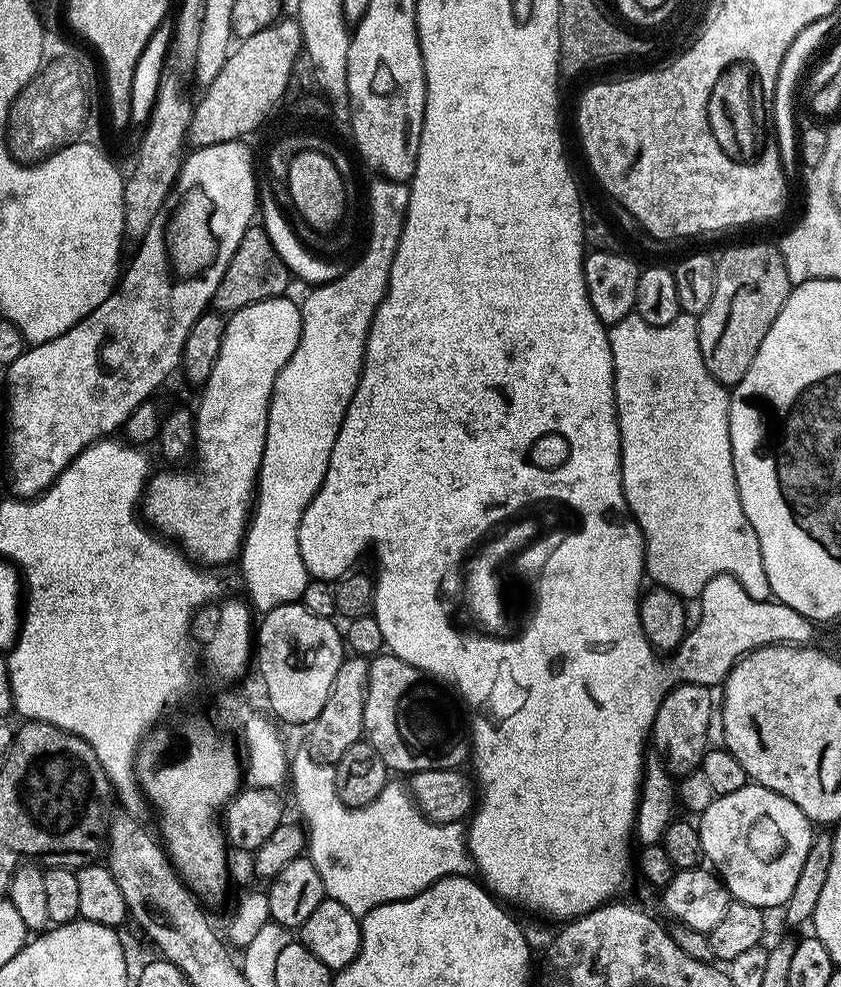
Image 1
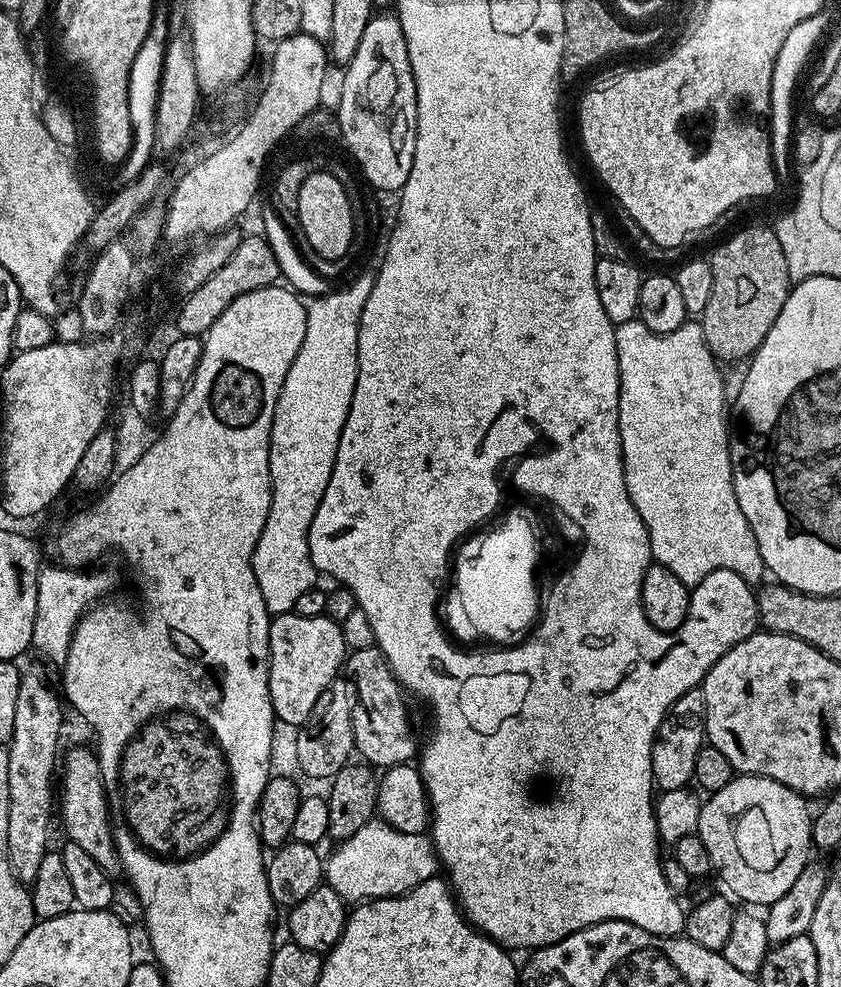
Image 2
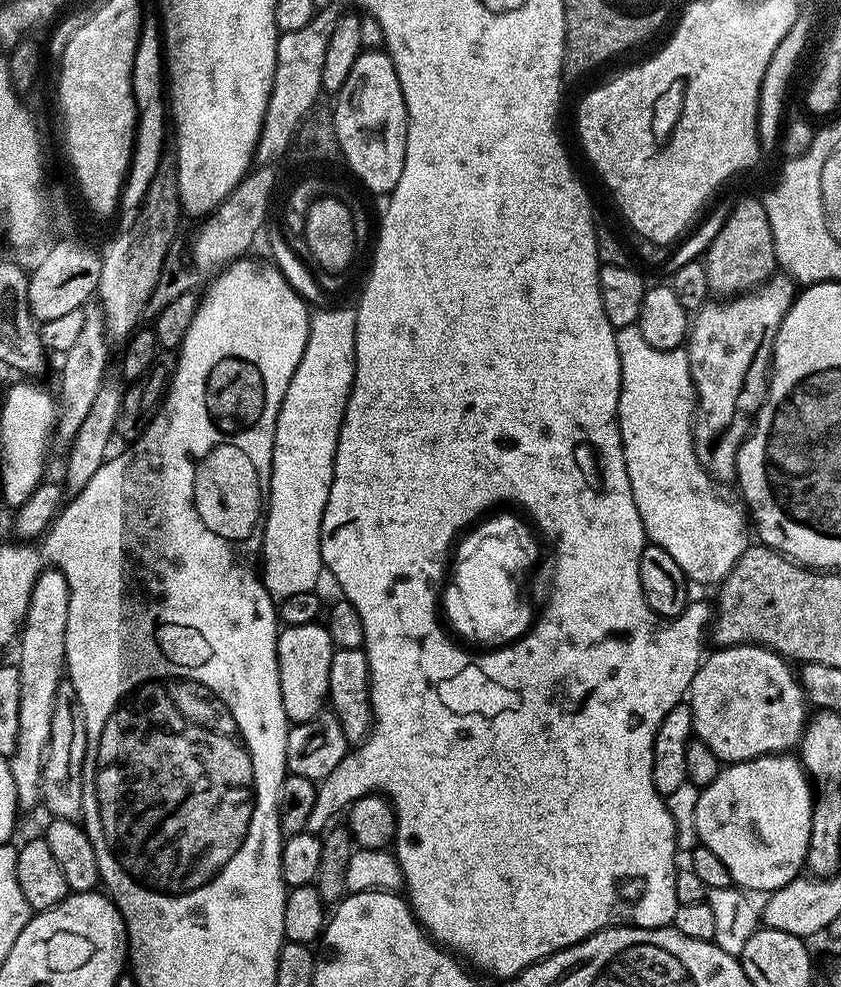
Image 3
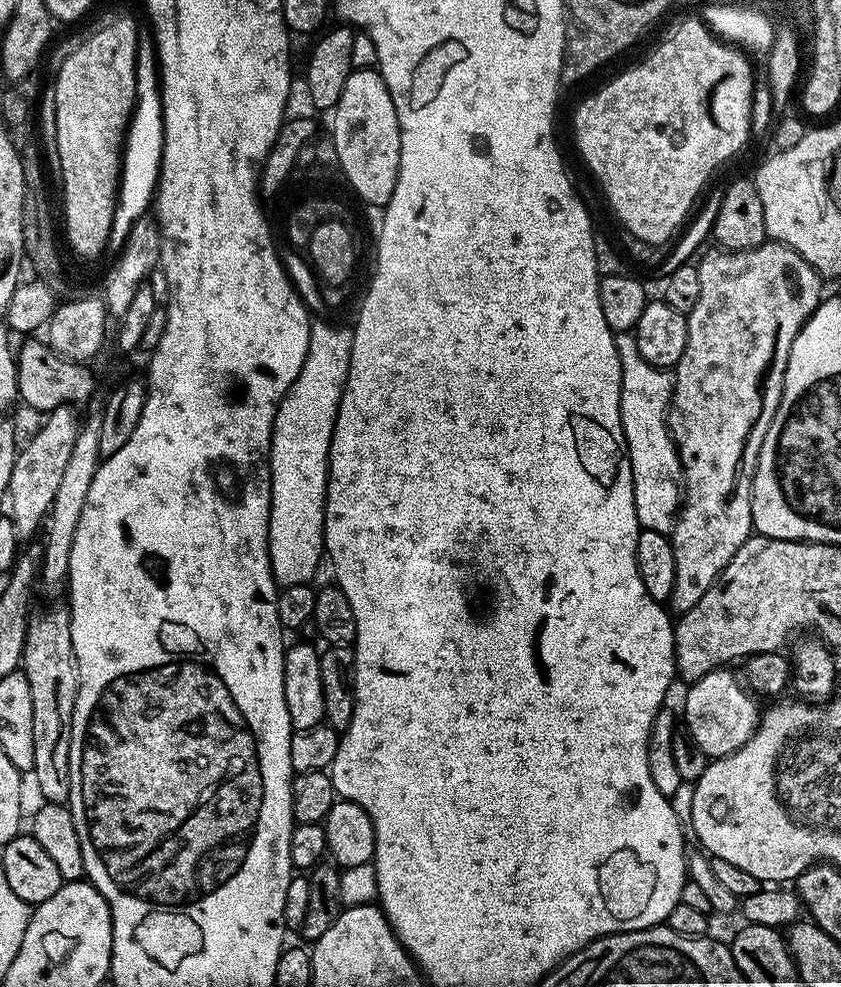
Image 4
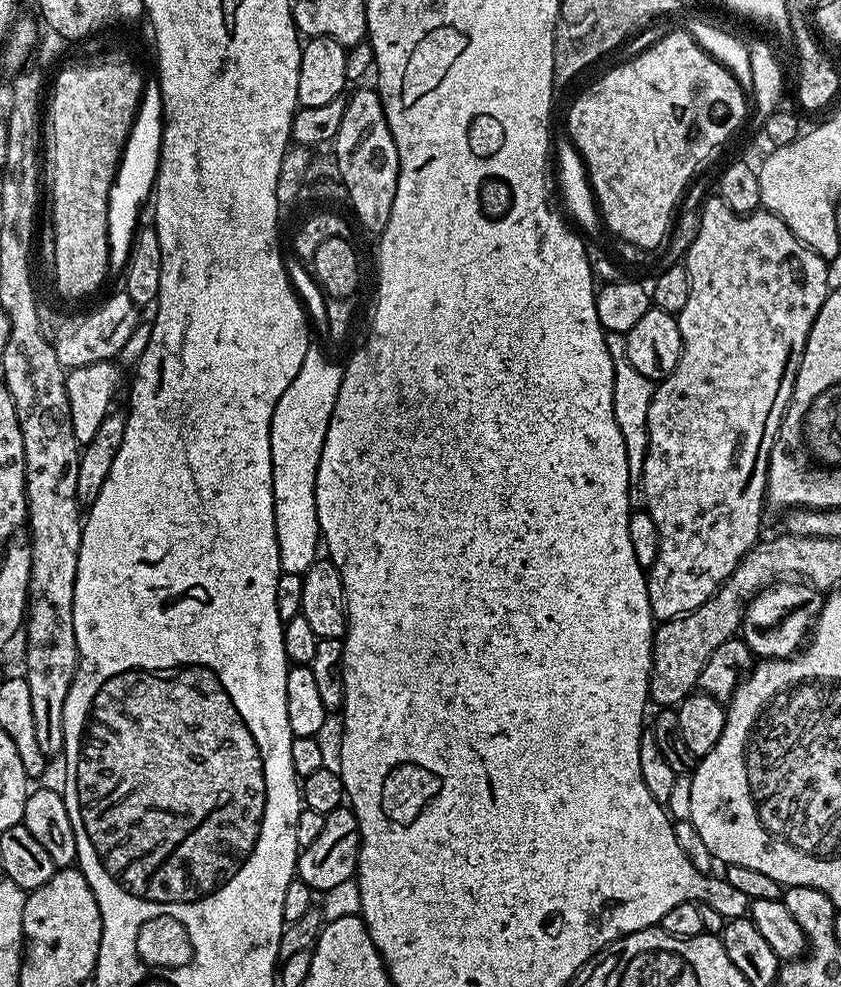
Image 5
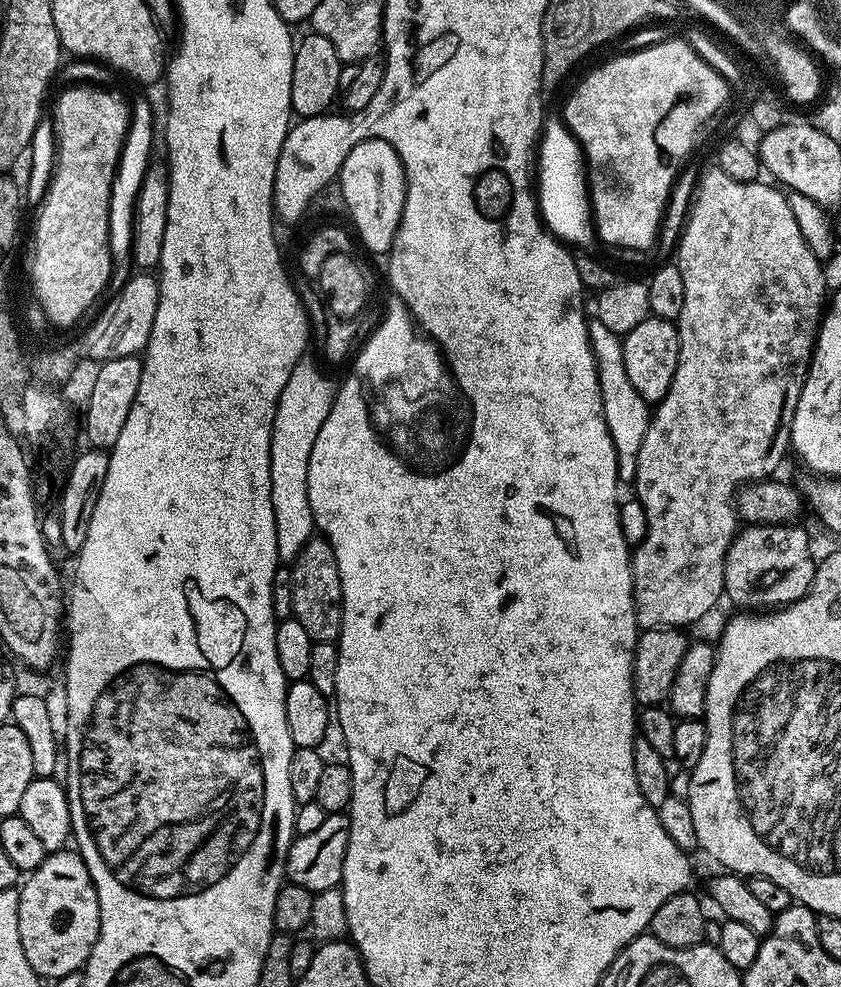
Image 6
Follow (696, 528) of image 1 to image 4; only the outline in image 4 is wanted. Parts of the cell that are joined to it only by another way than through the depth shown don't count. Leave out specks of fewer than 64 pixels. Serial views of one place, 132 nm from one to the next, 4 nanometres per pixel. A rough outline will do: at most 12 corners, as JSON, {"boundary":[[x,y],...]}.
{"boundary":[[616,336],[622,430],[643,530],[671,533],[682,473],[671,371]]}

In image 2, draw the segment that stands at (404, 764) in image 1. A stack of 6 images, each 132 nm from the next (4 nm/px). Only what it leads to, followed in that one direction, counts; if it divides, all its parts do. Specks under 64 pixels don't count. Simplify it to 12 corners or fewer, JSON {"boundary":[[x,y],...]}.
{"boundary":[[382,650],[348,652],[359,759],[376,770],[417,755],[405,689]]}

